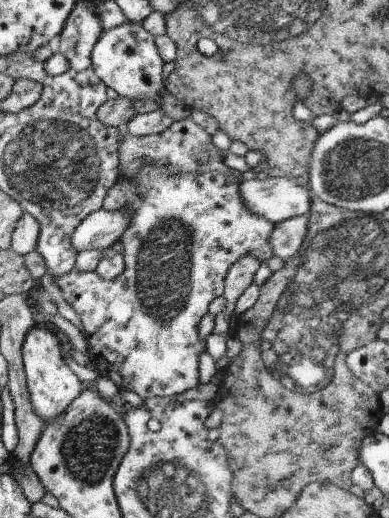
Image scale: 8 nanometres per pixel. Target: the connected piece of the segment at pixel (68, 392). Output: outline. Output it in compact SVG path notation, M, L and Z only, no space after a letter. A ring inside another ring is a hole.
M32 327L27 331L21 346L28 403L42 423L52 423L52 419L56 419L81 393L80 381L64 363L58 344L58 339L48 327Z

